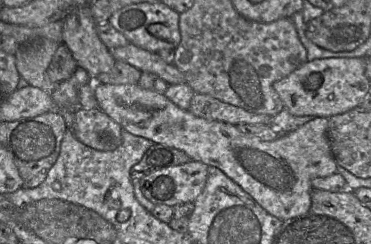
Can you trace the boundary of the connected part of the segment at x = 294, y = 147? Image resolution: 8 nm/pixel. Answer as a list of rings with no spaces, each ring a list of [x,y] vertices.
[[[94,84],[94,95],[98,108],[120,127],[136,136],[144,137],[156,144],[172,147],[186,153],[191,160],[202,162],[221,170],[238,184],[269,214],[284,221],[307,213],[311,207],[311,181],[316,177],[328,177],[337,172],[338,164],[332,154],[327,137],[326,117],[314,117],[291,132],[280,134],[273,141],[262,141],[248,137],[235,125],[196,117],[188,110],[176,106],[164,94],[141,88],[137,84]]]

